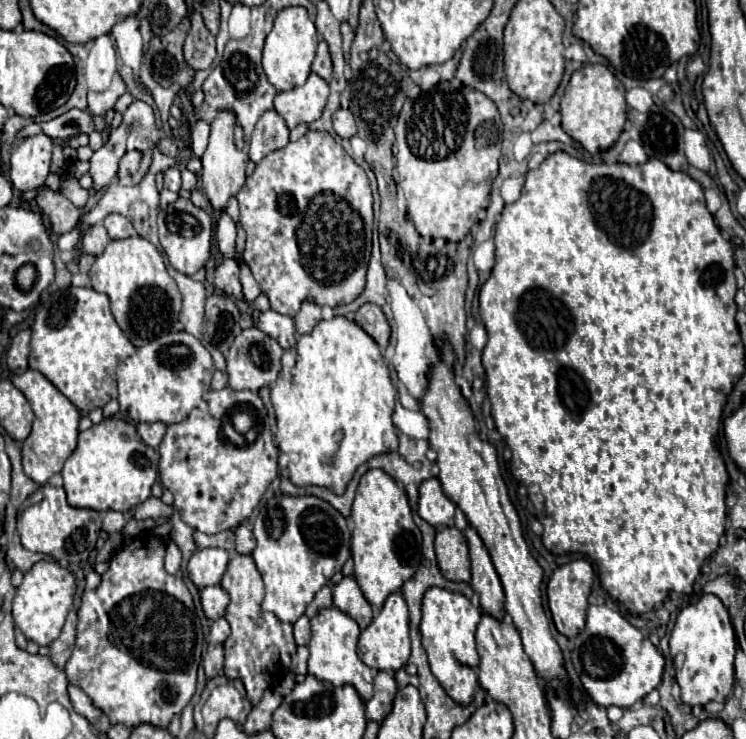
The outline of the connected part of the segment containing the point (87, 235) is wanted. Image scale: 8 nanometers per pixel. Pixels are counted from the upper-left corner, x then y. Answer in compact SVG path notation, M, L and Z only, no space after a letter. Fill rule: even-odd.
M94 224L82 234L82 252L92 254L92 256L100 256L108 242L110 242L110 238L108 238L108 232L104 230L104 226Z

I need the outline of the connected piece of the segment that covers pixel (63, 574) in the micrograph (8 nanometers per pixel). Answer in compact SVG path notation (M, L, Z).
M40 560L26 574L14 596L14 624L24 632L28 640L34 640L38 646L48 646L62 632L68 610L72 608L76 592L74 574L56 562Z

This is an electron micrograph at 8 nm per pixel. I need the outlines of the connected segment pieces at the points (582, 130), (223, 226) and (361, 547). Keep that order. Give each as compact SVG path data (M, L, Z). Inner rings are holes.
M584 64L580 70L572 74L560 102L564 132L576 142L580 142L590 154L612 148L626 124L628 106L626 106L624 94L626 90L622 82L606 66Z
M222 212L218 226L216 226L216 240L218 240L218 248L222 252L222 256L226 258L236 258L234 254L234 246L236 246L236 222Z
M380 468L368 470L358 484L356 498L352 504L352 558L354 558L354 578L366 596L366 600L380 608L384 598L392 590L400 590L402 584L416 572L420 564L422 536L414 524L412 510L406 492Z

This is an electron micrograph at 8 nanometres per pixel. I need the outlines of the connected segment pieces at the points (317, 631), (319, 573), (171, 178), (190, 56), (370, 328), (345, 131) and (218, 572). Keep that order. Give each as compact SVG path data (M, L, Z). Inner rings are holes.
M330 606L330 608L318 610L318 616L310 620L310 626L312 626L312 634L310 634L310 642L308 642L308 650L310 650L308 672L324 682L332 682L334 686L352 684L358 690L358 694L362 696L362 700L366 702L372 696L374 670L370 666L366 666L358 656L356 644L358 644L360 628L358 628L356 620L350 618L348 614L344 614L342 610L338 610L336 606Z
M274 494L264 500L258 508L258 516L254 522L254 538L256 548L252 558L264 578L266 596L262 602L262 610L274 612L282 622L294 624L312 602L314 594L344 566L350 554L350 530L346 526L344 516L332 508L326 500L316 496L290 496L290 494Z
M168 168L168 170L164 172L164 184L166 184L168 190L172 190L172 192L180 192L180 188L182 188L180 170L178 170L178 168Z
M198 12L190 16L192 28L186 36L184 44L184 58L194 70L208 70L216 58L216 40L210 30L204 26L204 20Z
M362 304L360 310L356 312L354 320L376 340L380 350L384 350L388 346L390 326L388 326L386 314L382 312L380 306L376 306L376 304Z
M338 108L332 120L334 120L334 130L340 138L352 138L356 134L356 122L348 108Z
M204 548L196 550L192 558L188 560L188 576L198 586L214 586L220 582L226 564L228 564L228 552L220 548Z

